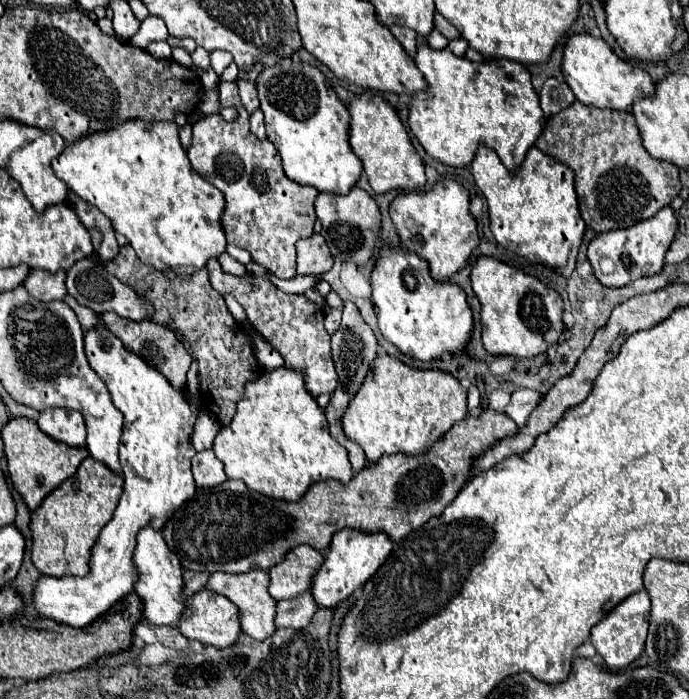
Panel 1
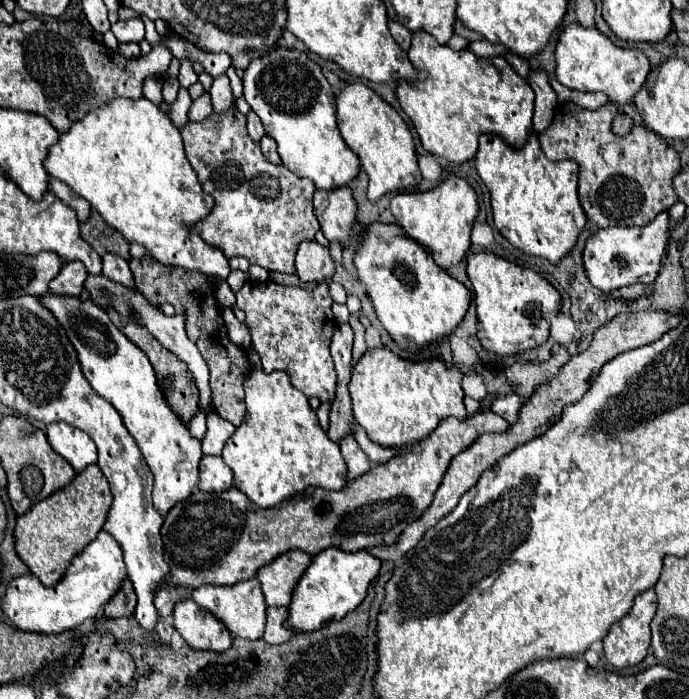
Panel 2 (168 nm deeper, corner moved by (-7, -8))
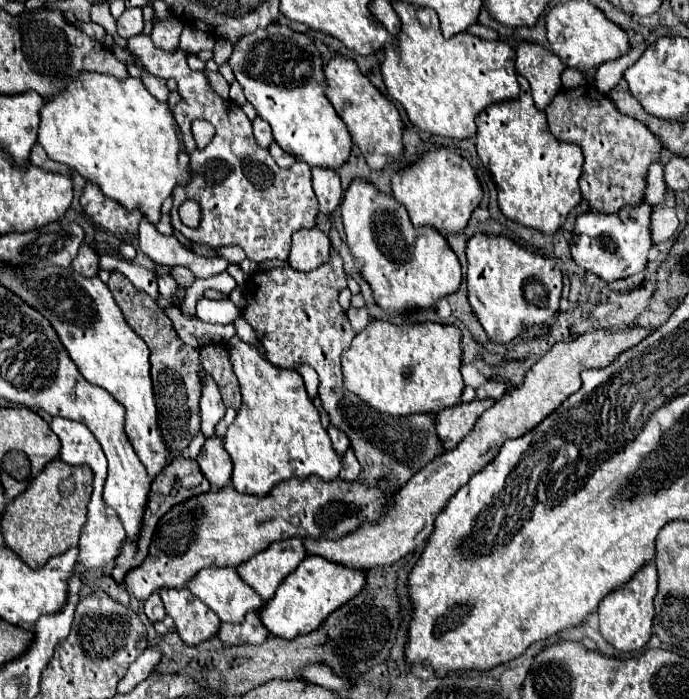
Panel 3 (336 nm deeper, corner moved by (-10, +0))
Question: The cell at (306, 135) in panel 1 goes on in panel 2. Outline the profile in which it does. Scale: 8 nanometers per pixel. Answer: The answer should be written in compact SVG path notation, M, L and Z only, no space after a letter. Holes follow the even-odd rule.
M280 45L266 57L250 61L244 71L244 97L262 119L266 135L278 143L282 163L296 175L314 181L316 189L332 191L360 173L360 159L348 149L336 125L336 95L320 67L306 53Z

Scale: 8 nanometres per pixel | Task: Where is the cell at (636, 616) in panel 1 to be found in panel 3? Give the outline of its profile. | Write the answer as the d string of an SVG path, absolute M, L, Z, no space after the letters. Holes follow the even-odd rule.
M649 561L641 571L635 573L627 581L627 585L617 587L597 607L599 615L599 631L601 635L619 651L637 651L641 649L649 637L651 637L651 625L653 625L653 597L657 593L657 569Z

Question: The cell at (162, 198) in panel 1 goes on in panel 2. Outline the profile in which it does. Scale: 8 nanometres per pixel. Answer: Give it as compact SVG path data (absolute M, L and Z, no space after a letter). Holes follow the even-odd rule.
M146 97L136 99L136 101L132 101L132 99L114 99L112 103L108 103L108 105L100 107L100 109L96 109L96 111L88 113L80 123L74 123L68 133L60 135L58 143L48 151L48 159L44 161L44 167L46 167L46 171L48 171L52 177L60 179L60 181L66 183L70 189L74 189L78 195L82 195L82 197L102 215L102 219L104 219L114 231L118 231L126 241L138 243L138 245L146 247L148 255L150 255L152 259L156 259L160 265L166 265L166 267L184 267L184 269L190 269L190 271L204 273L204 275L208 275L208 277L220 277L220 279L226 279L226 277L228 277L228 273L230 273L230 263L228 263L228 257L224 255L224 251L220 251L218 247L208 247L208 243L204 243L204 239L200 239L200 235L192 235L192 231L190 231L190 229L192 229L192 223L200 223L200 219L204 219L204 215L208 215L208 211L212 211L214 199L212 199L212 195L204 193L204 189L202 189L200 183L198 183L196 173L192 171L192 165L188 163L188 157L186 157L186 153L184 153L184 145L182 145L182 137L180 137L180 129L158 109L158 105L154 105L154 103L148 101Z

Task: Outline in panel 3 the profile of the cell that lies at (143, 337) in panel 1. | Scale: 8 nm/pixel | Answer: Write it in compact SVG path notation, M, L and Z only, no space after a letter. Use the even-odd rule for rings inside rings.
M111 271L107 285L119 309L123 311L125 321L147 343L151 351L151 379L153 379L155 407L159 415L159 431L163 435L163 443L167 443L167 451L171 451L171 457L179 455L201 431L199 399L201 399L201 387L203 387L201 385L203 367L199 363L199 349L185 345L177 337L177 331L173 329L171 319L163 315L163 311L155 305L155 301L145 291L139 291L123 273Z

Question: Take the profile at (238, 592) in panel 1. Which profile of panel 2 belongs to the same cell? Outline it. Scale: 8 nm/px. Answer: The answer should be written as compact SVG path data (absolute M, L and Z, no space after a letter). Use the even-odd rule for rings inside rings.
M258 579L238 581L234 585L202 585L192 591L192 599L200 607L212 611L234 635L242 639L250 639L250 641L260 639L260 635L264 635L266 603L264 603L264 595L262 595L262 587Z

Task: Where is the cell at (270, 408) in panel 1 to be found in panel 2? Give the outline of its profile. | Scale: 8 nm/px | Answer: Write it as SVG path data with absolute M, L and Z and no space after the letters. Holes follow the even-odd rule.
M254 369L244 381L246 391L246 419L236 429L236 433L226 441L222 459L234 471L234 487L244 491L250 501L258 507L274 507L280 499L288 499L288 495L298 495L308 487L322 489L340 489L348 483L348 467L344 457L340 455L340 447L322 431L316 411L310 407L308 397L302 395L290 381L286 371L264 373L262 369Z

